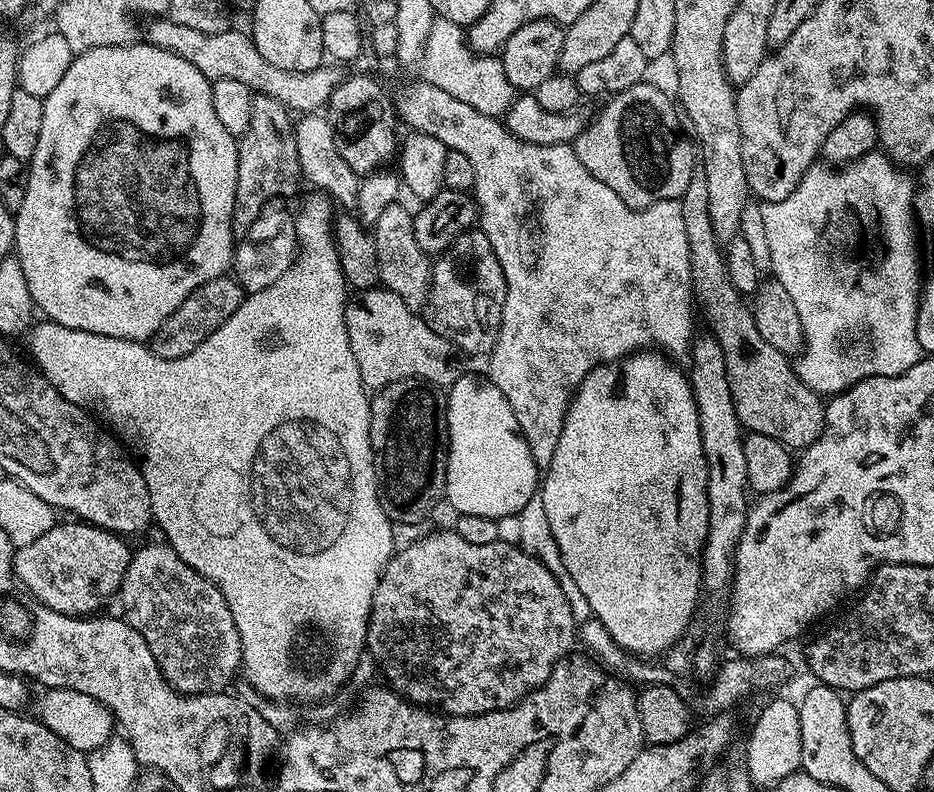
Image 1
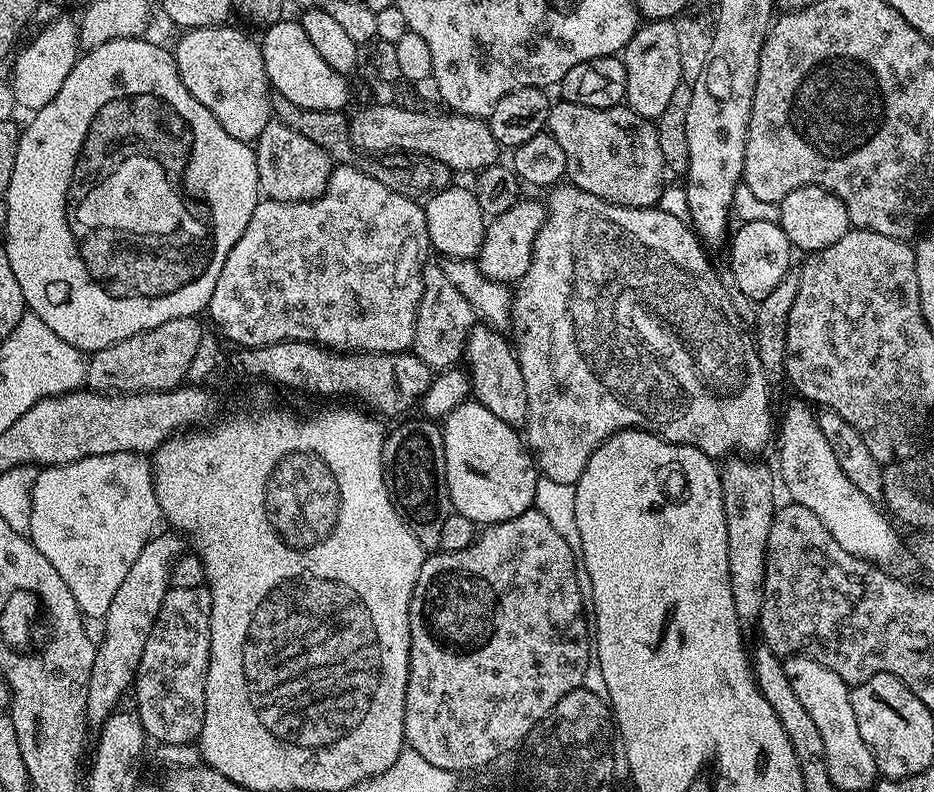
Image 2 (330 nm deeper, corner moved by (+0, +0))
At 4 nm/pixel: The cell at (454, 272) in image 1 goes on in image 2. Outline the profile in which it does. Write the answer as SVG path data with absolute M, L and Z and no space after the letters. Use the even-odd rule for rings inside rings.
M473 326L468 335L462 357L466 372L471 379L471 395L475 403L486 406L490 414L502 418L510 427L520 430L528 423L526 406L526 378L522 378L520 359L516 357L513 343L503 340L501 333L487 326Z

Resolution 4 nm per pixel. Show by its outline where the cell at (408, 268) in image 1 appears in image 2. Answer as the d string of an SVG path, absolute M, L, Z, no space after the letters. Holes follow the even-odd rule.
M429 263L424 270L424 289L416 315L416 329L411 351L426 366L433 370L447 370L461 363L464 347L470 330L474 326L474 313L470 302L450 286L443 267L439 263Z

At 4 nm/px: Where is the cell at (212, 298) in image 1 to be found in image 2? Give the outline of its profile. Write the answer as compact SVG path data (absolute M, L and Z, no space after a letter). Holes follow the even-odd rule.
M196 316L174 318L170 322L162 322L162 326L154 326L130 338L122 338L122 342L114 342L114 346L106 346L102 350L91 353L86 377L87 387L101 394L171 392L173 388L181 387L188 377L190 362L194 362L194 354L198 354L198 342L202 342L206 331L205 325L200 325L198 321Z

